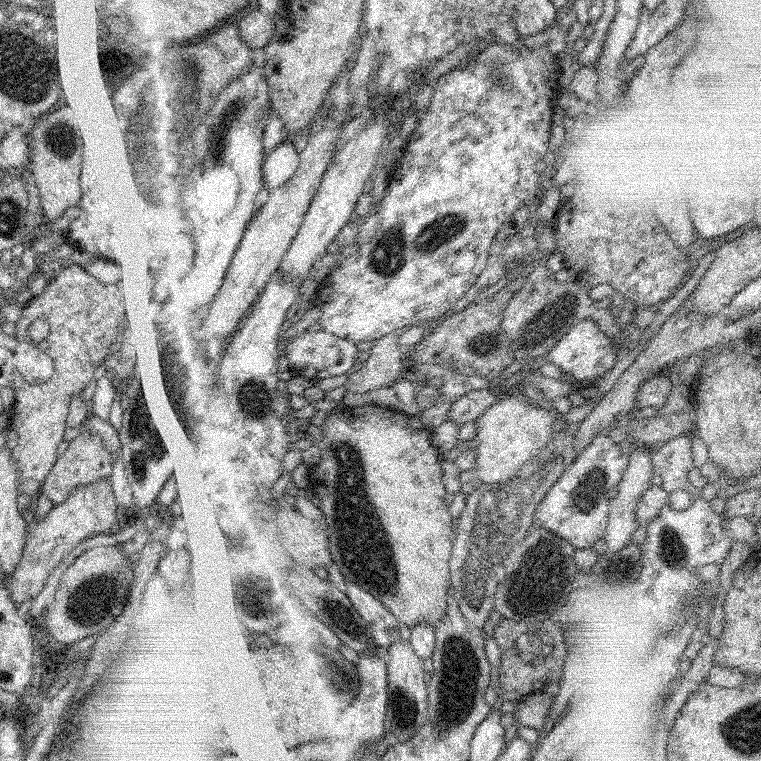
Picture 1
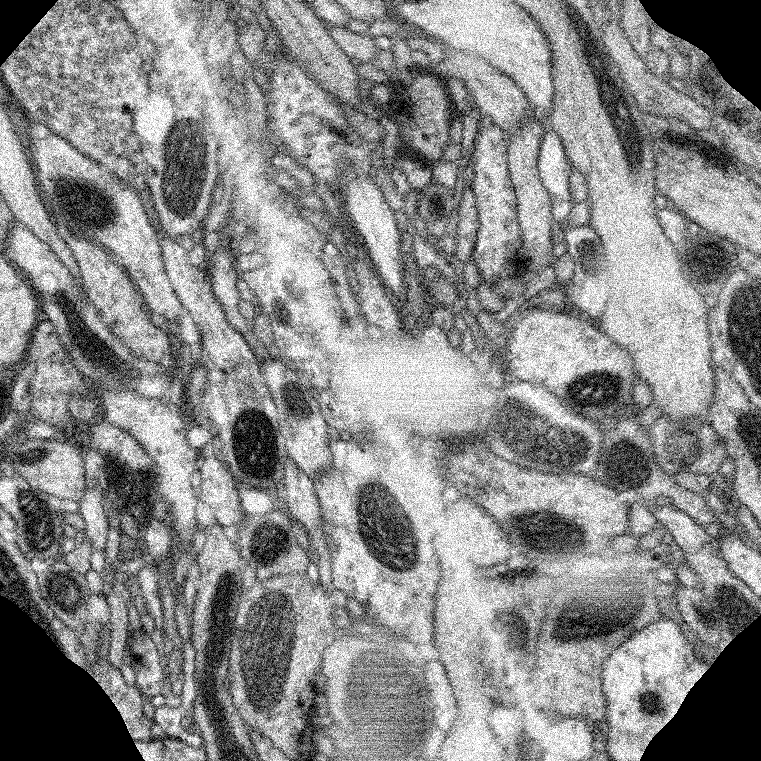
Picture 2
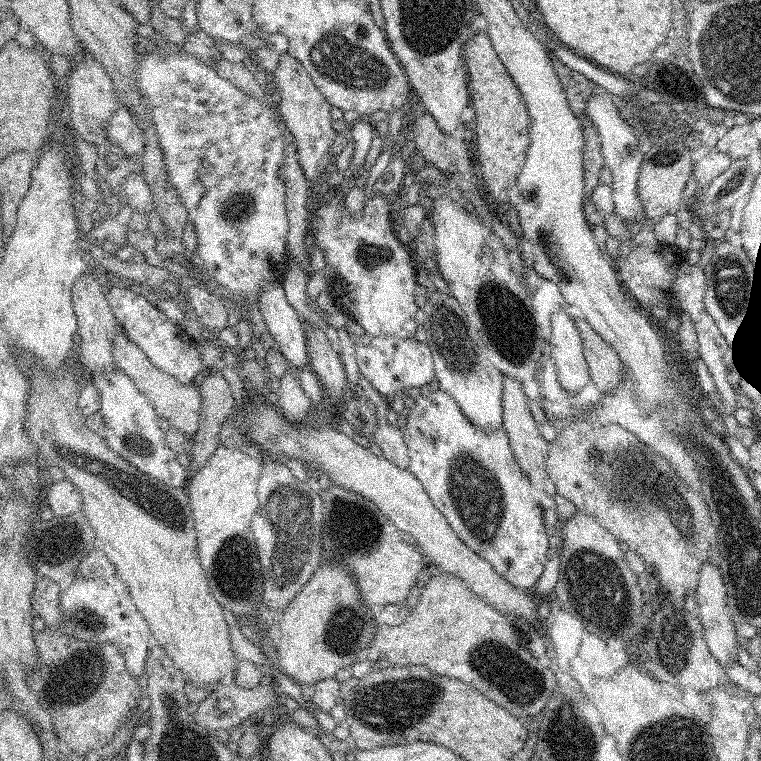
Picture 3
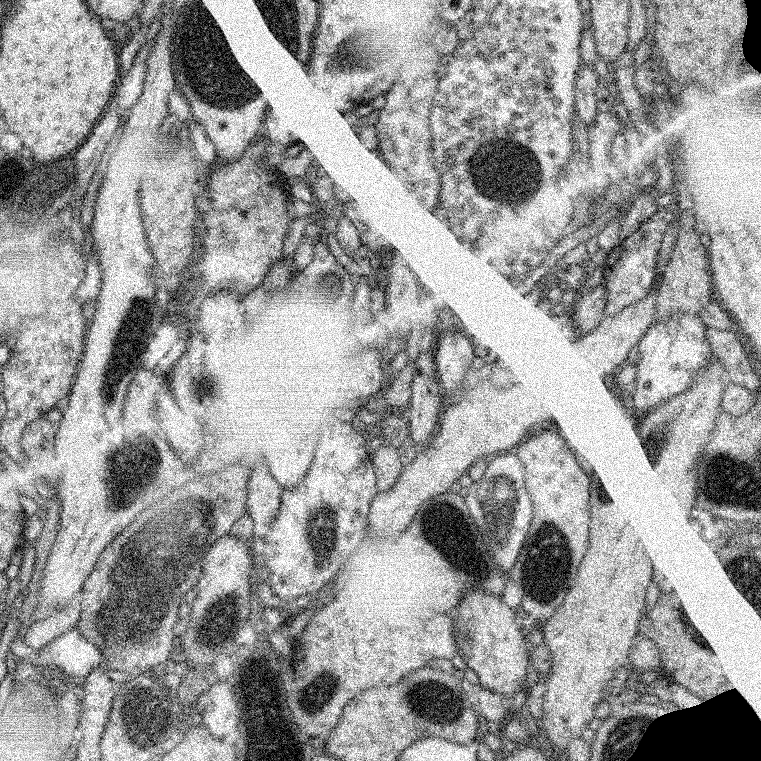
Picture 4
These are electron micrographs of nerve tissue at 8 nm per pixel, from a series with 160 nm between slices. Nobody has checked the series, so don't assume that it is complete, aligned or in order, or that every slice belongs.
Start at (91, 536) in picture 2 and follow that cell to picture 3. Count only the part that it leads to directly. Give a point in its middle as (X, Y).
(620, 150)

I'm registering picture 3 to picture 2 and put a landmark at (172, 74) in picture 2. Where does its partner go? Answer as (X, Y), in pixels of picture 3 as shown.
(287, 10)

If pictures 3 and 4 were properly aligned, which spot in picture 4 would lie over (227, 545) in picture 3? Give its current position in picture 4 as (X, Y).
(554, 524)

